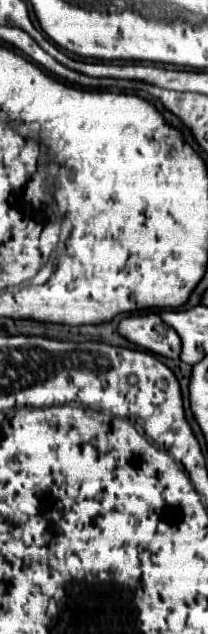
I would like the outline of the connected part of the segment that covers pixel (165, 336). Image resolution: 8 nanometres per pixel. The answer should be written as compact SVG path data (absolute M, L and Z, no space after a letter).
M155 313L129 315L121 319L117 325L117 333L123 339L131 341L133 345L157 353L161 357L169 357L169 359L179 357L179 349L181 349L179 335L171 327L163 325L163 321L159 321Z

